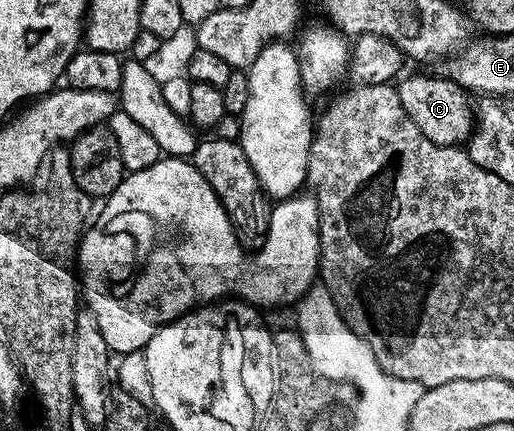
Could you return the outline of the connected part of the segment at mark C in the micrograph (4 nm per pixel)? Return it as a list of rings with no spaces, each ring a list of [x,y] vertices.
[[[409,73],[400,76],[397,81],[401,107],[405,107],[409,119],[421,127],[421,135],[425,135],[425,139],[438,145],[462,146],[473,128],[472,98],[467,98],[470,96],[463,86],[446,75],[434,77],[431,73]]]

